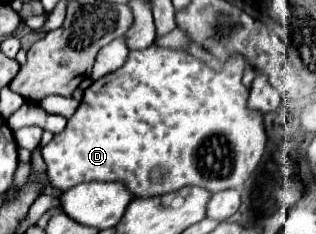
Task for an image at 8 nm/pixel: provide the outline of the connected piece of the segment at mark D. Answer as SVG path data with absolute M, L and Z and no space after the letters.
M156 44L128 54L124 66L84 90L76 114L62 134L41 149L51 185L64 192L80 182L122 182L136 198L176 192L184 186L200 186L208 192L242 188L258 166L266 132L262 114L246 108L248 88L242 86L244 58L234 56L222 72L210 70L188 52L166 50Z

